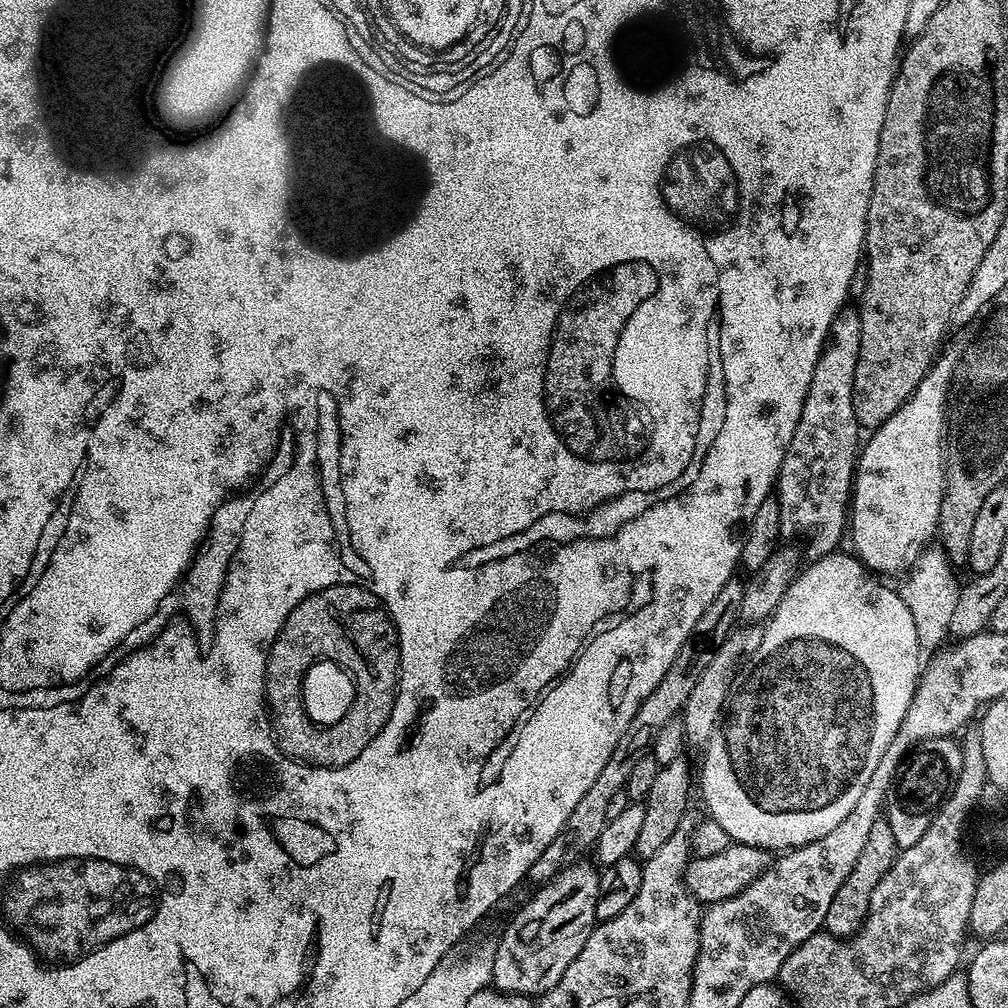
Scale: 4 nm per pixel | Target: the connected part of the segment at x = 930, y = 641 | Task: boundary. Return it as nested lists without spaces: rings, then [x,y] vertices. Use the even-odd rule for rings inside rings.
[[[929,546],[920,553],[907,573],[908,581],[902,586],[899,585],[900,597],[904,599],[906,606],[910,606],[910,614],[914,614],[914,630],[918,630],[921,649],[939,649],[949,639],[950,618],[954,615],[954,606],[958,603],[961,590],[961,585],[956,584],[956,576],[952,572],[955,572],[954,565],[948,561],[943,548]]]

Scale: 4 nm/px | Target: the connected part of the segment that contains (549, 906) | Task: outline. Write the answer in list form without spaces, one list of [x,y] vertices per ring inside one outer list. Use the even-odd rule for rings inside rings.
[[[579,860],[566,867],[552,880],[541,885],[536,894],[511,918],[501,936],[498,936],[494,954],[494,970],[491,987],[498,992],[509,992],[511,996],[530,996],[539,998],[556,985],[558,978],[566,974],[566,966],[578,958],[578,950],[592,932],[596,919],[597,894],[600,892],[599,871]]]

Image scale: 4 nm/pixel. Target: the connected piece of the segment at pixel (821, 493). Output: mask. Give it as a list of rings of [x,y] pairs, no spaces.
[[[851,306],[841,308],[814,366],[798,426],[776,475],[774,494],[780,507],[781,537],[801,536],[808,543],[812,558],[837,551],[850,520],[850,497],[862,447],[862,429],[854,418],[854,370],[858,366],[861,342],[859,311]]]

